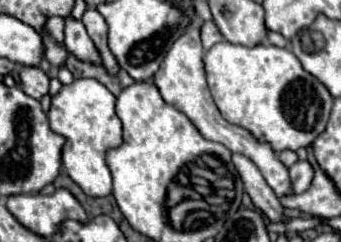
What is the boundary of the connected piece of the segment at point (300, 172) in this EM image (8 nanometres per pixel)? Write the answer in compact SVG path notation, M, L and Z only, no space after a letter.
M298 160L296 164L290 166L290 178L294 180L294 192L302 194L310 188L312 178L314 178L314 168L308 160Z

